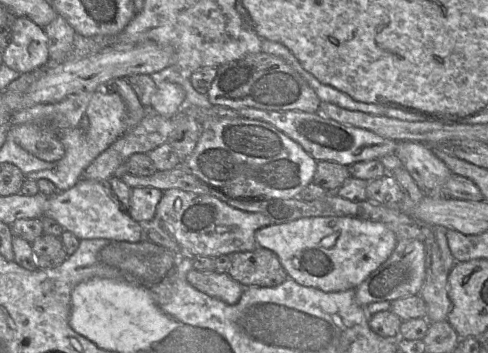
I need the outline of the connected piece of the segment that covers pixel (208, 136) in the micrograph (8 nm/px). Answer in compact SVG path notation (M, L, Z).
M218 117L210 118L203 123L203 131L193 153L180 166L183 166L187 171L195 175L203 182L235 199L290 199L298 198L301 191L307 185L313 182L314 174L317 168L317 163L318 161L316 161L312 156L310 156L296 141L294 141L285 133L278 130L276 127L267 122L246 119L243 117L237 118Z

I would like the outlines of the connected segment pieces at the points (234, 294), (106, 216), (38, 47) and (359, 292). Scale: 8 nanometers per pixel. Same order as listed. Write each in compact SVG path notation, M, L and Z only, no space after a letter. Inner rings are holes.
M191 270L187 274L188 283L227 304L236 304L244 291L244 286L230 277L227 273L202 272Z
M81 179L72 188L49 197L44 216L56 220L64 230L72 232L79 240L97 238L127 242L146 240L145 225L133 220L127 211L118 206L108 195L103 182L97 180Z
M17 17L3 63L21 74L42 68L49 61L48 38L44 29L26 17Z
M419 239L399 240L390 257L355 288L356 302L366 307L375 302L419 295L425 279L425 245Z

